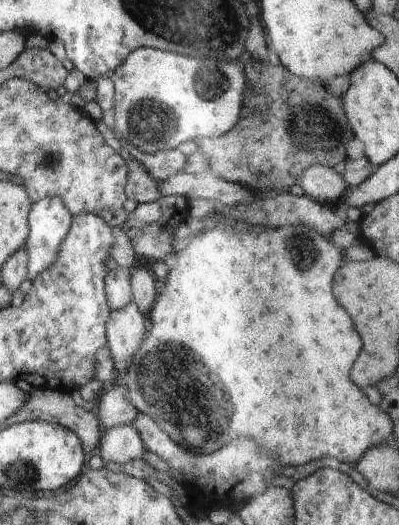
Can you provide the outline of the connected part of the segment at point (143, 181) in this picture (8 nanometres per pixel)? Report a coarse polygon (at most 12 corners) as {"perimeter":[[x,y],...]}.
{"perimeter":[[136,160],[127,163],[126,198],[138,204],[163,194]]}

